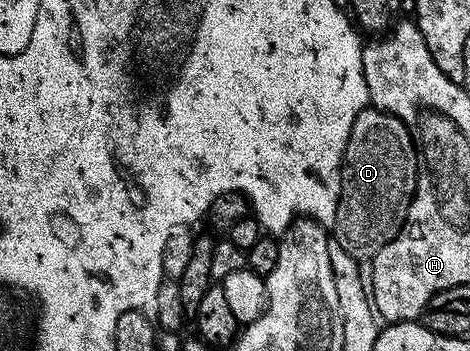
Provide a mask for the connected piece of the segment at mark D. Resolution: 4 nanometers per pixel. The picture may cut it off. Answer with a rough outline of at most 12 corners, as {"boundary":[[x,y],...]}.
{"boundary":[[367,106],[340,165],[336,235],[371,261],[420,175],[414,131]]}

